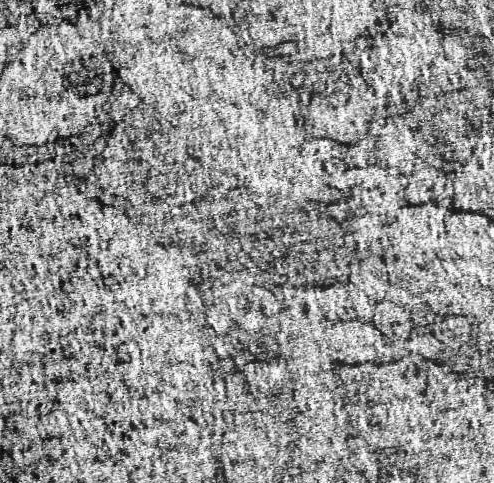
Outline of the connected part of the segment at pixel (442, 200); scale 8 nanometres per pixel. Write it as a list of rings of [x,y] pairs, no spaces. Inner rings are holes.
[[[441,172],[435,186],[433,186],[433,202],[439,204],[441,208],[453,208],[451,206],[451,182],[447,176]]]

